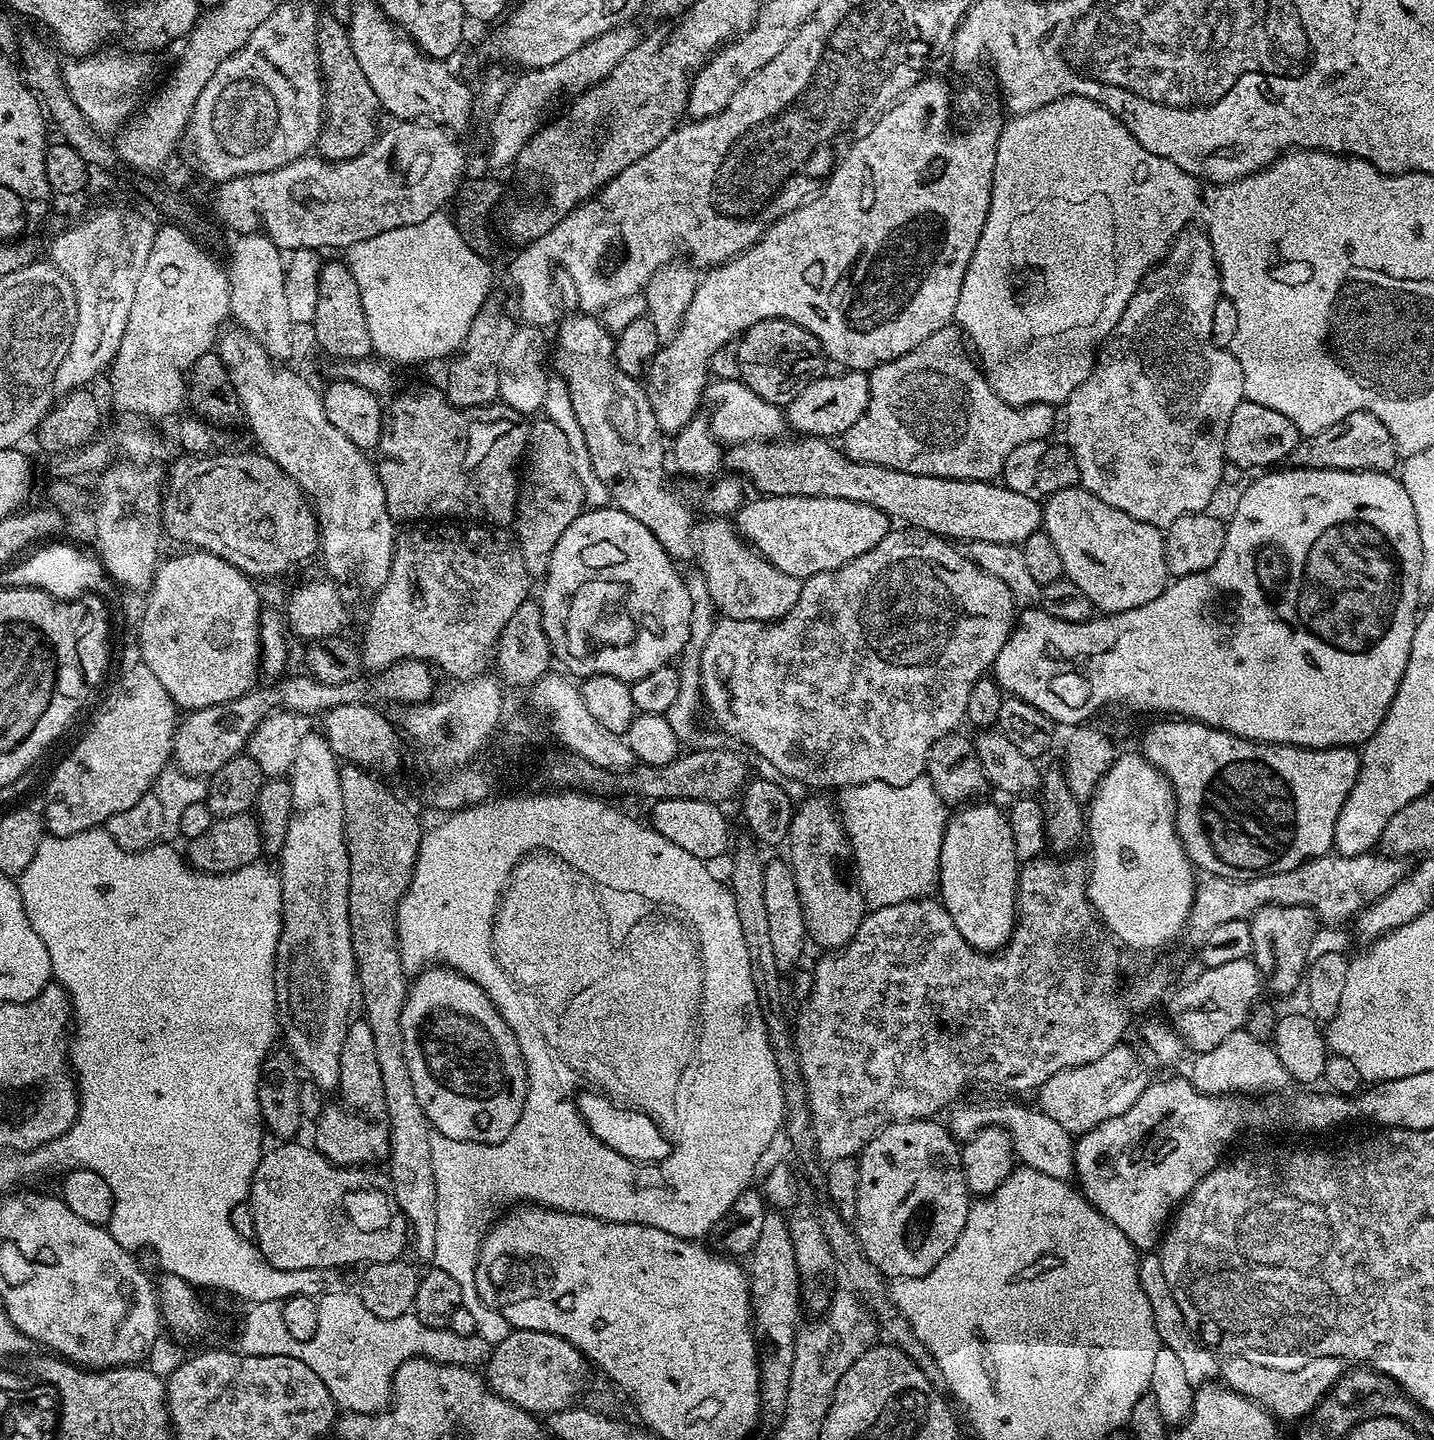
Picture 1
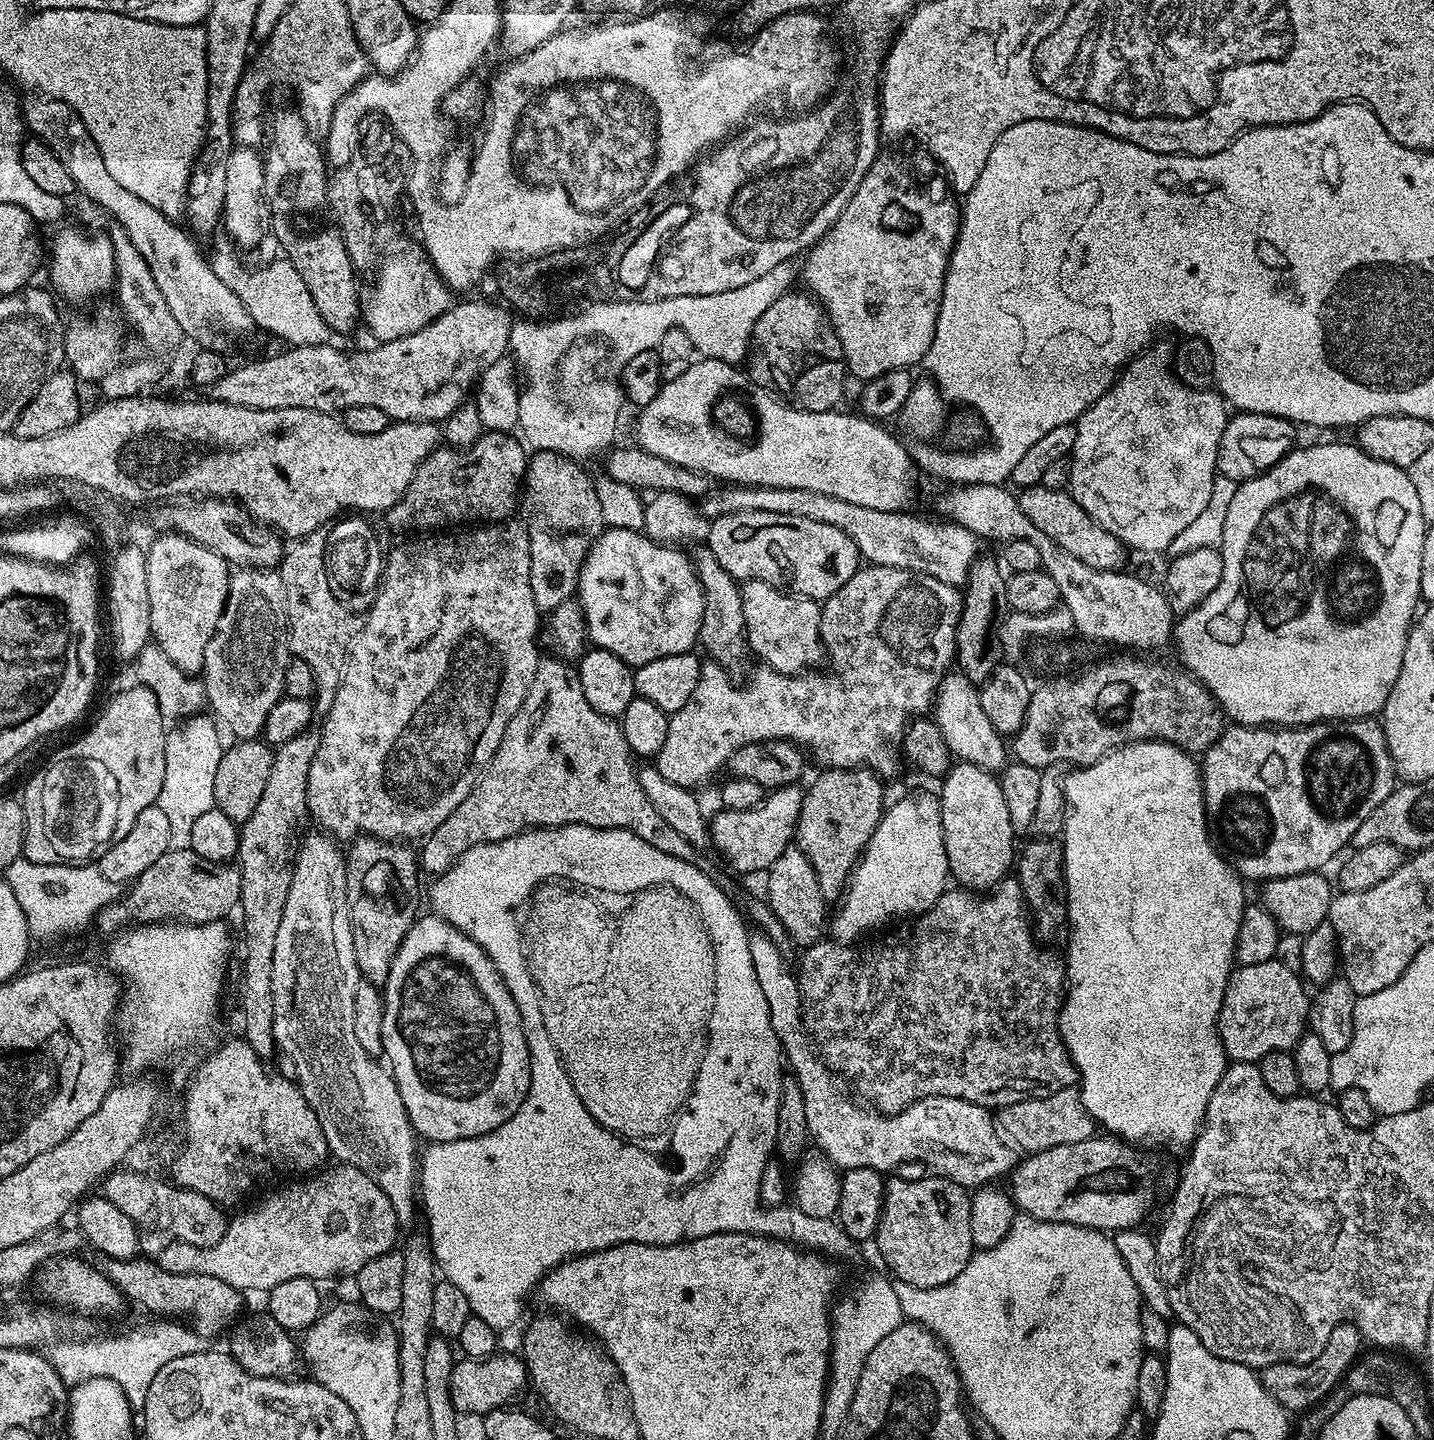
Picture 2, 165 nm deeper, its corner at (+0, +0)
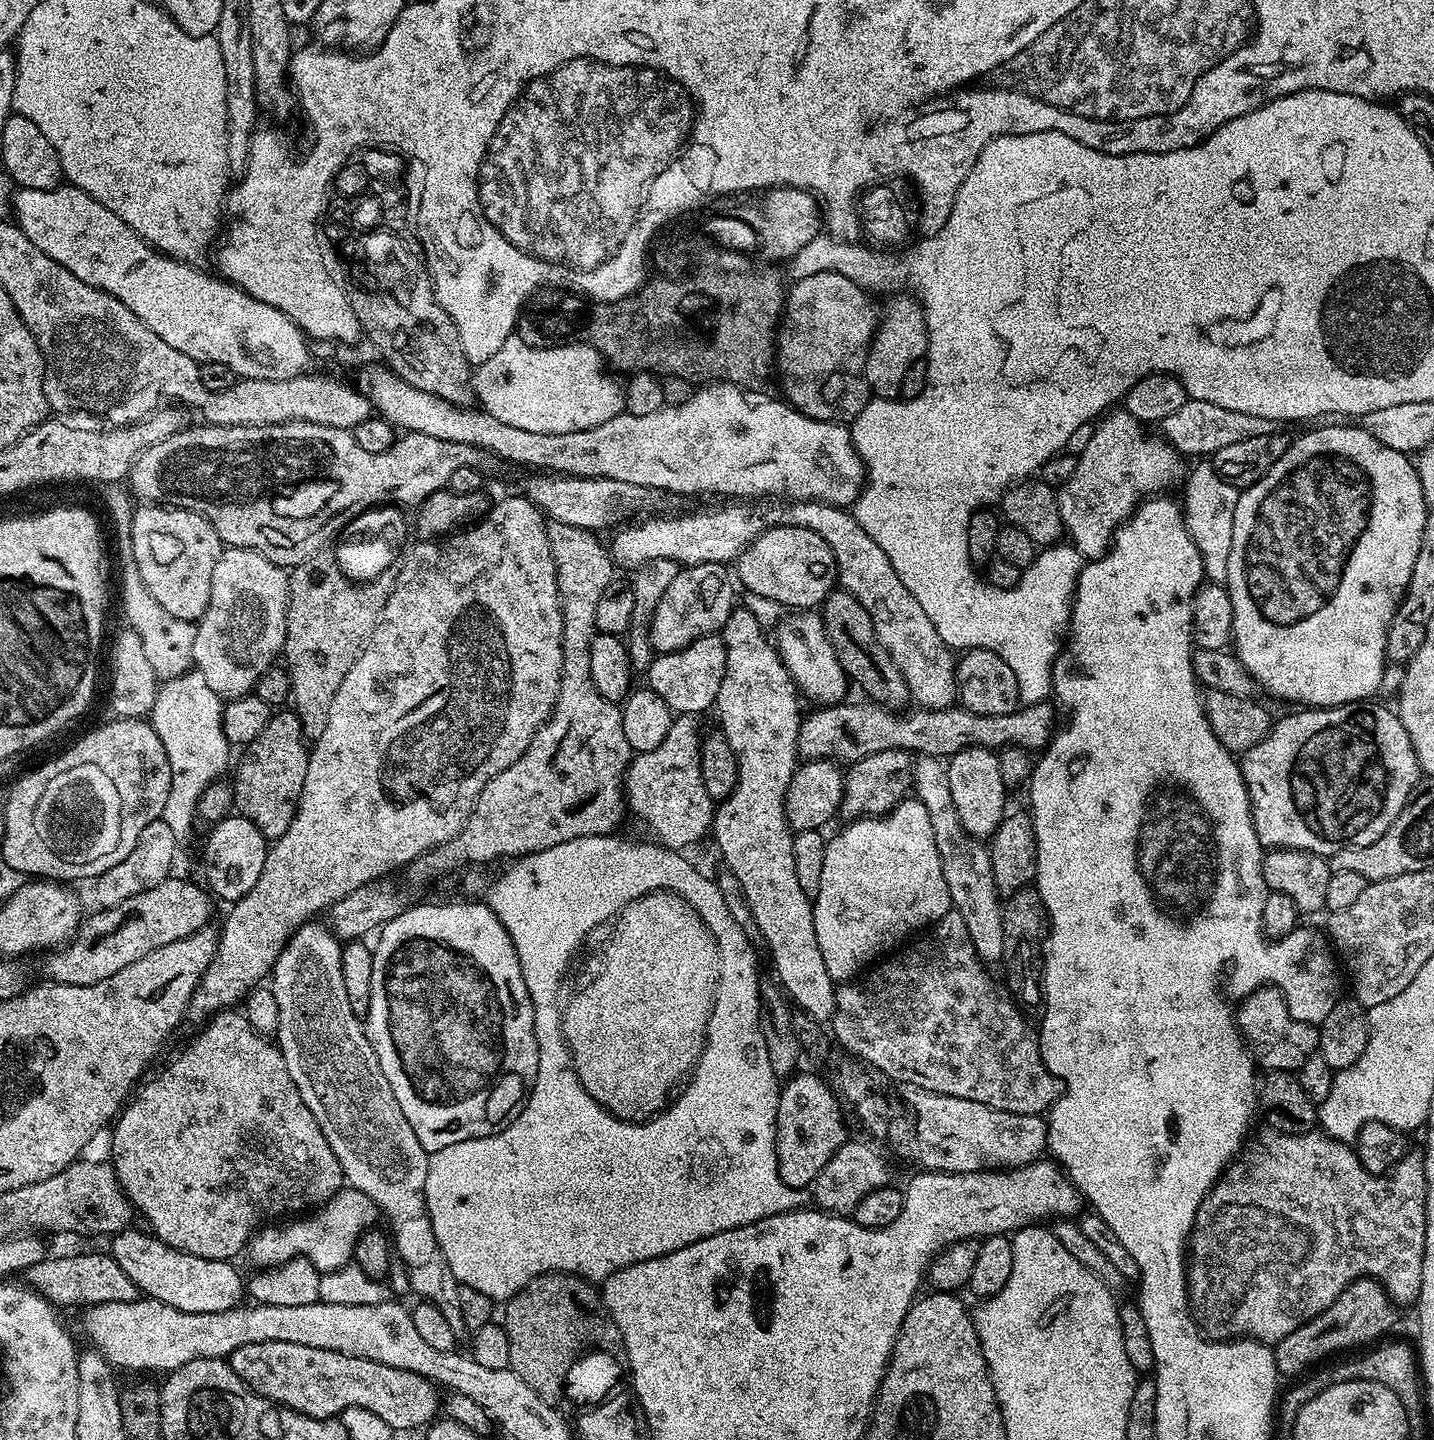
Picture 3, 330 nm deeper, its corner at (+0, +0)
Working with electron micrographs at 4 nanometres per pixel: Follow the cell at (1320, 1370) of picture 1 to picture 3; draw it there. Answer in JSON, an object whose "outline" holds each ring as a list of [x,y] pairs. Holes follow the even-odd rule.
{"outline":[[[1355,1280],[1350,1286],[1346,1286],[1346,1290],[1342,1290],[1342,1294],[1338,1294],[1338,1298],[1334,1298],[1325,1312],[1300,1324],[1298,1330],[1286,1334],[1286,1338],[1274,1345],[1277,1373],[1281,1377],[1296,1378],[1337,1354],[1347,1353],[1352,1350],[1347,1348],[1352,1348],[1355,1344],[1368,1346],[1387,1337],[1384,1335],[1396,1324],[1396,1312],[1397,1305],[1392,1303],[1387,1290],[1377,1280]]]}

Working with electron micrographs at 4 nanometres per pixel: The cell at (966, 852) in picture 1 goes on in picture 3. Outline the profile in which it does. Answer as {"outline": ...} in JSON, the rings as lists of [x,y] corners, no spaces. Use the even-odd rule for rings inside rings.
{"outline":[[[964,748],[954,753],[947,761],[948,777],[950,778],[950,794],[954,797],[954,807],[958,809],[958,818],[962,818],[962,826],[977,838],[990,838],[996,833],[996,828],[1004,821],[1006,809],[1004,809],[1004,791],[1006,785],[1000,769],[1000,757],[990,748]]]}

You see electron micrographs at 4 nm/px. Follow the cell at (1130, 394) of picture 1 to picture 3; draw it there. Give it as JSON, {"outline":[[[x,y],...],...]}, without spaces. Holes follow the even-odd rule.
{"outline":[[[1109,411],[1093,427],[1086,450],[1076,456],[1074,474],[1057,491],[1060,522],[1067,535],[1072,535],[1071,547],[1086,558],[1105,555],[1116,529],[1136,511],[1141,501],[1167,493],[1167,488],[1176,483],[1177,487],[1185,475],[1186,464],[1184,468],[1185,461],[1176,445],[1156,434],[1147,436],[1140,428],[1141,421],[1128,412]]]}

